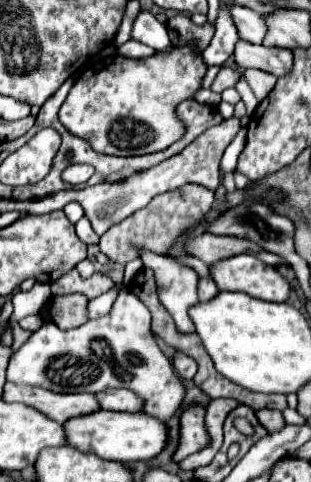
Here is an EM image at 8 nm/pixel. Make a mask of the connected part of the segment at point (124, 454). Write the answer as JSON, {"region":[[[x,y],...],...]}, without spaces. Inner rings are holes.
{"region":[[[95,411],[91,415],[73,417],[65,423],[67,443],[81,449],[83,453],[95,453],[109,461],[135,463],[135,461],[151,461],[155,459],[169,441],[167,423],[159,421],[149,413],[119,413],[119,411]]]}

